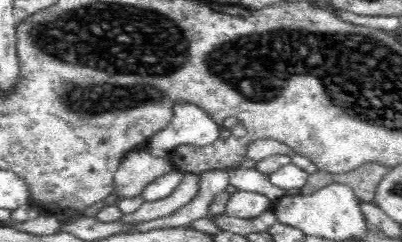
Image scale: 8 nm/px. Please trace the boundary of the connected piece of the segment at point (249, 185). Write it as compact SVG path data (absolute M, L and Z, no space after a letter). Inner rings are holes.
M234 168L230 171L230 184L238 191L263 194L272 203L277 202L286 195L286 191L271 184L267 174L257 169Z

